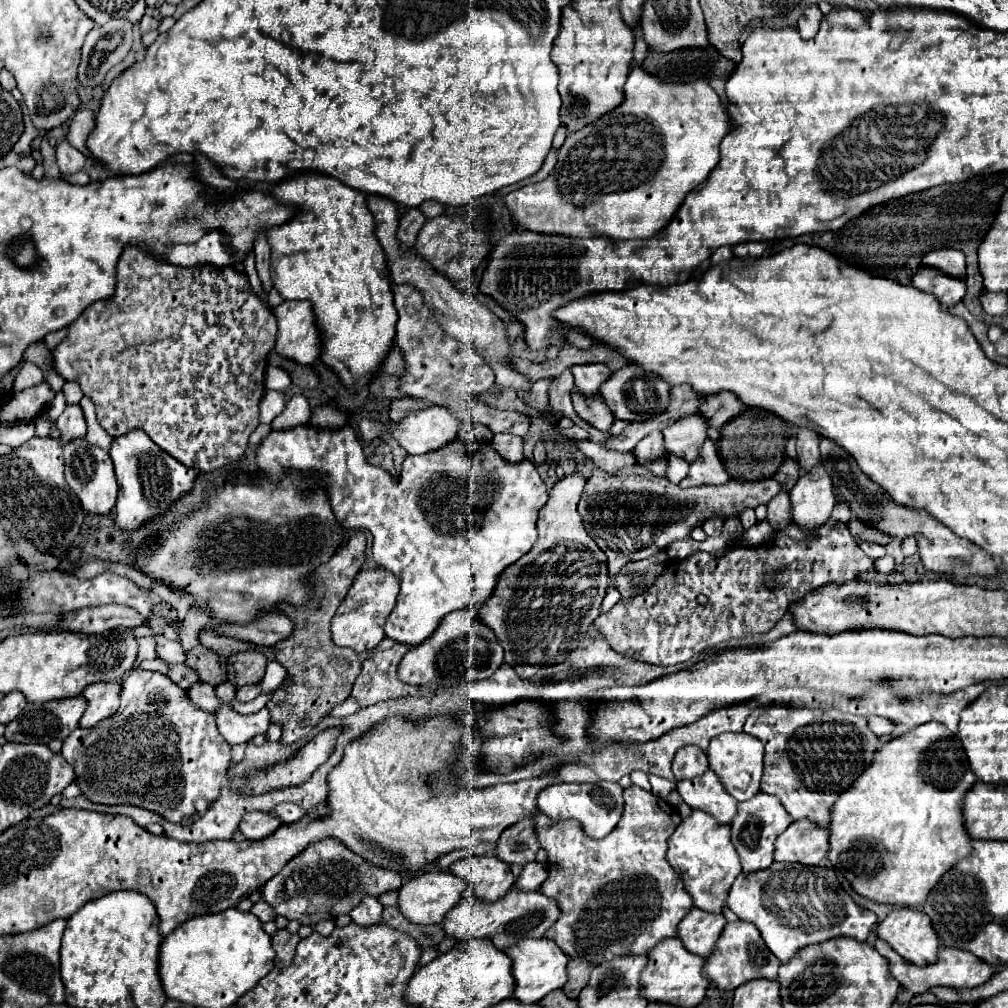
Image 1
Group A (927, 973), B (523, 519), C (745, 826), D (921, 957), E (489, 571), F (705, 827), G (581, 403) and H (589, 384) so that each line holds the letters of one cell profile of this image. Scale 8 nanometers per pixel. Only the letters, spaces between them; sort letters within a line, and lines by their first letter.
A
B E
C
D
F
G
H

